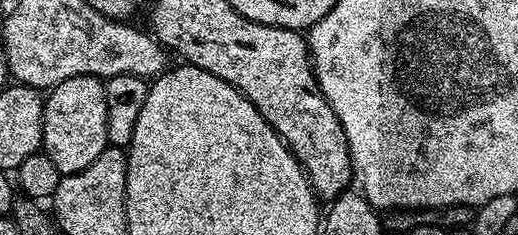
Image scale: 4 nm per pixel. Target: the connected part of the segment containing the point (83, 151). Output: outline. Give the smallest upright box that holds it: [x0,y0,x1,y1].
[43,75,109,175]

